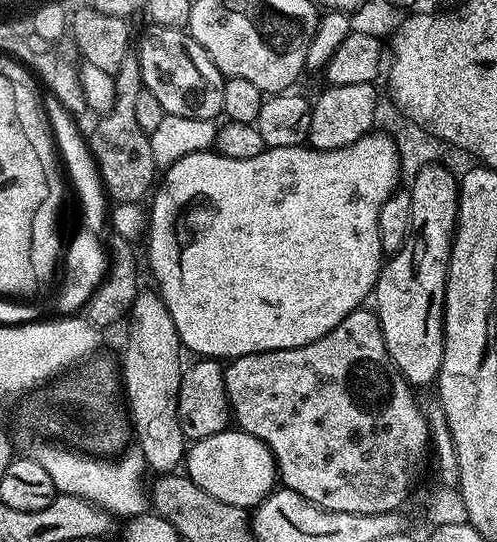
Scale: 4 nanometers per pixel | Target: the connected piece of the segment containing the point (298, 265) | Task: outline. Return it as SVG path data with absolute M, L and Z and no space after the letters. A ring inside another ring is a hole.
M370 132L365 137L360 138L350 146L344 146L339 150L314 150L308 145L292 146L291 148L275 148L268 147L261 155L252 156L250 159L229 159L220 152L214 152L212 149L200 150L191 156L183 156L183 160L179 160L175 164L171 164L160 175L159 181L156 183L155 189L152 191L151 199L153 203L147 206L147 233L144 235L145 254L143 250L143 258L149 261L149 270L153 273L155 281L161 285L159 297L165 302L165 306L169 309L171 320L174 321L175 328L178 330L178 336L181 338L181 345L186 351L189 350L193 356L201 358L211 358L214 360L232 360L241 358L245 354L258 354L259 352L267 352L268 350L286 350L287 348L299 348L303 344L311 344L315 340L319 340L319 336L327 336L327 332L331 332L331 328L335 328L335 324L339 324L339 320L343 320L352 310L358 309L362 305L361 302L365 297L374 293L377 284L377 275L381 273L383 265L383 251L381 249L381 241L379 240L379 208L383 208L386 199L398 189L399 182L399 163L397 160L396 147L388 137L379 132Z

